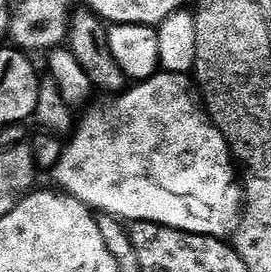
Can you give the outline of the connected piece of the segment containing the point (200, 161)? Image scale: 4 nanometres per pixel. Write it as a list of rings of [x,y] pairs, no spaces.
[[[157,72],[115,96],[105,97],[105,102],[97,106],[89,105],[83,111],[84,119],[81,122],[79,119],[74,133],[67,139],[62,160],[58,160],[54,171],[55,185],[93,212],[111,214],[113,218],[129,223],[156,222],[187,233],[231,239],[242,213],[238,170],[228,141],[194,94],[192,99],[188,82],[182,74]]]

